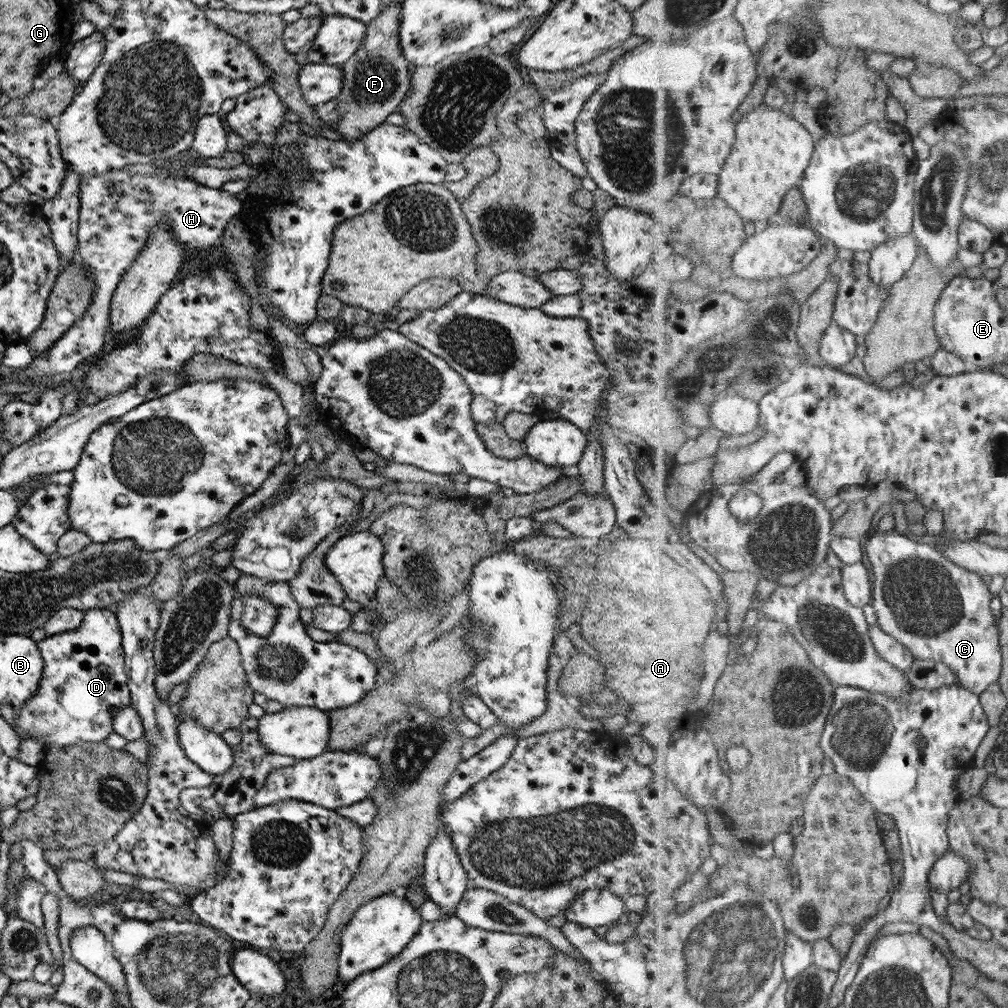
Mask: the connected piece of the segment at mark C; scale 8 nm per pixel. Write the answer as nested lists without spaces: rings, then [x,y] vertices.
[[[877,531],[872,536],[868,535],[868,539],[865,542],[865,552],[869,563],[871,564],[872,574],[874,575],[873,581],[873,598],[872,606],[874,607],[877,623],[887,634],[894,636],[901,644],[907,645],[907,648],[911,649],[916,659],[941,662],[946,664],[958,678],[960,686],[965,687],[967,690],[980,695],[985,692],[992,684],[997,683],[997,680],[1001,678],[1001,672],[1003,672],[1003,652],[999,649],[999,642],[1001,642],[1001,634],[999,634],[999,626],[996,625],[997,621],[993,616],[993,610],[991,610],[991,590],[987,585],[987,581],[984,581],[982,575],[978,572],[971,572],[969,569],[965,569],[955,564],[955,562],[948,560],[942,552],[935,550],[935,547],[929,546],[929,544],[920,544],[912,541],[907,536],[898,534],[896,531]]]

